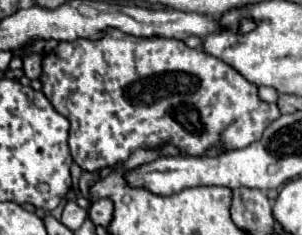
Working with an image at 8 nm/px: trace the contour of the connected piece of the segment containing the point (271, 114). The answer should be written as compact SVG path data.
M109 30L107 36L97 42L83 38L75 42L61 42L43 58L41 82L43 94L71 124L69 150L73 160L89 172L125 162L131 152L143 144L157 146L159 142L171 142L181 150L183 156L217 156L227 150L227 146L221 142L221 132L231 126L231 122L245 120L245 130L251 130L251 138L245 134L247 146L259 140L265 126L281 116L277 104L265 104L259 100L255 84L247 82L229 64L205 54L201 48L187 48L181 40L133 38L119 30Z

